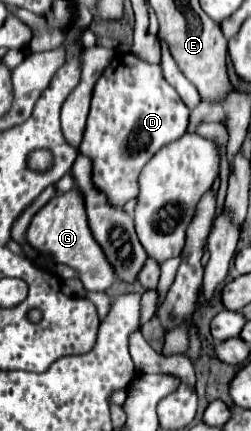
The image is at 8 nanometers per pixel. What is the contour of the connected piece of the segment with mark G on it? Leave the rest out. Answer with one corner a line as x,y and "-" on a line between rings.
76,187
62,195
54,195
32,217
32,223
26,231
26,239
36,251
46,251
54,257
56,263
72,267
78,273
78,279
82,281
86,291
106,291
116,279
110,261
106,259
106,255
102,255
102,249
90,235
90,227
86,223
86,209
82,203
82,191
78,191

